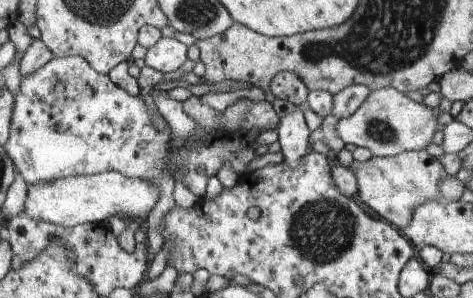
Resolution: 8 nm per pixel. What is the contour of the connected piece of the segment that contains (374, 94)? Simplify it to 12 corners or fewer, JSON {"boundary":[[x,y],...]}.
{"boundary":[[397,88],[372,90],[339,119],[347,148],[420,152],[439,140],[431,108]]}

